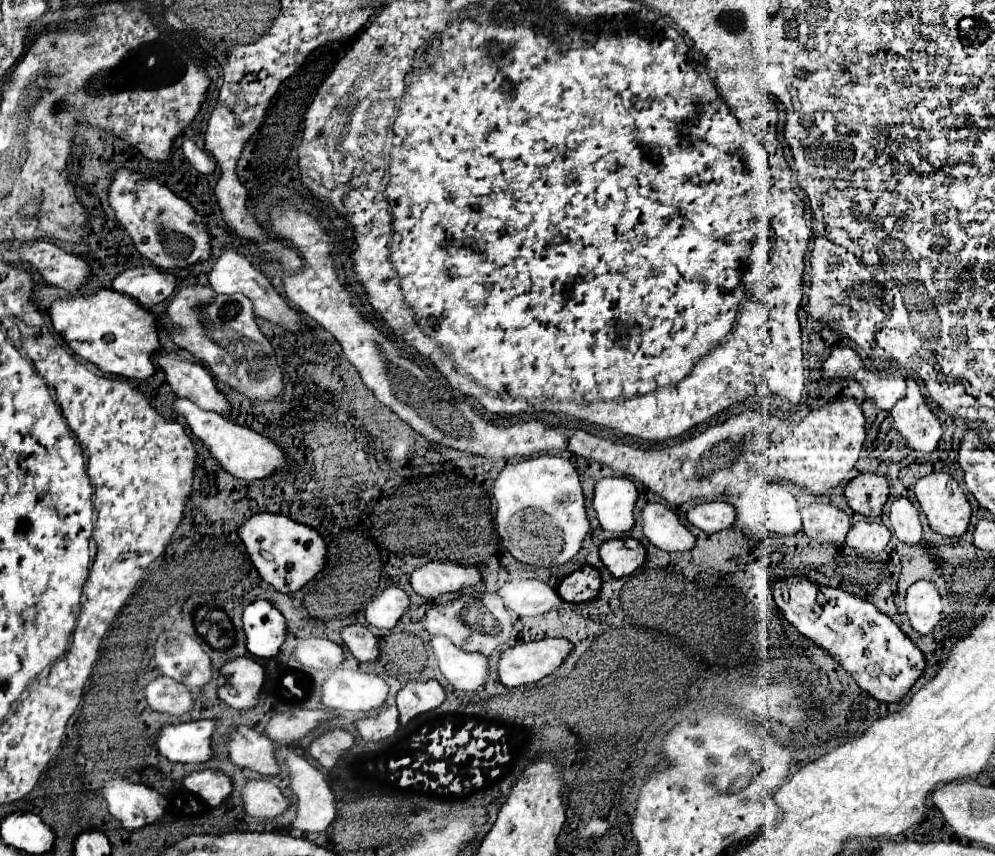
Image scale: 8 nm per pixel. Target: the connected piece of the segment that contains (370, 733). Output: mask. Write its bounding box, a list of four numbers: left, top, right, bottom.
[355,707,399,741]

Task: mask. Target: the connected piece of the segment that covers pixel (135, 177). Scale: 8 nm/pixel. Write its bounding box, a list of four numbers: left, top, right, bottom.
[109,169,211,267]

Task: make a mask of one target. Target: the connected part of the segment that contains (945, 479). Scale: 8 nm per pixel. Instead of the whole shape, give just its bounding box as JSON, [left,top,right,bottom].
[913,471,971,539]

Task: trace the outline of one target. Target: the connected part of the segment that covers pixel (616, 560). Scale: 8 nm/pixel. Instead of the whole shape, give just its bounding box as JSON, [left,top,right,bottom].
[599,537,647,577]

